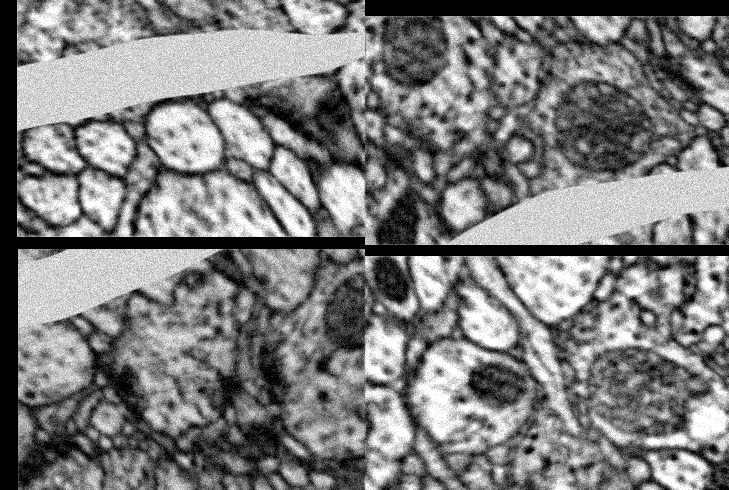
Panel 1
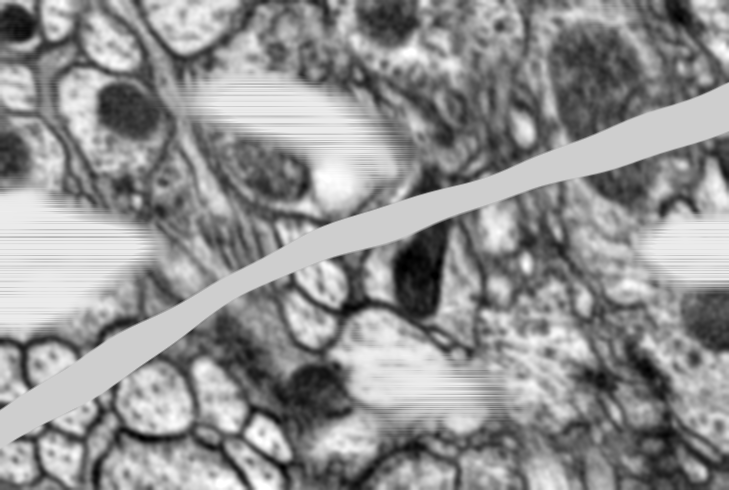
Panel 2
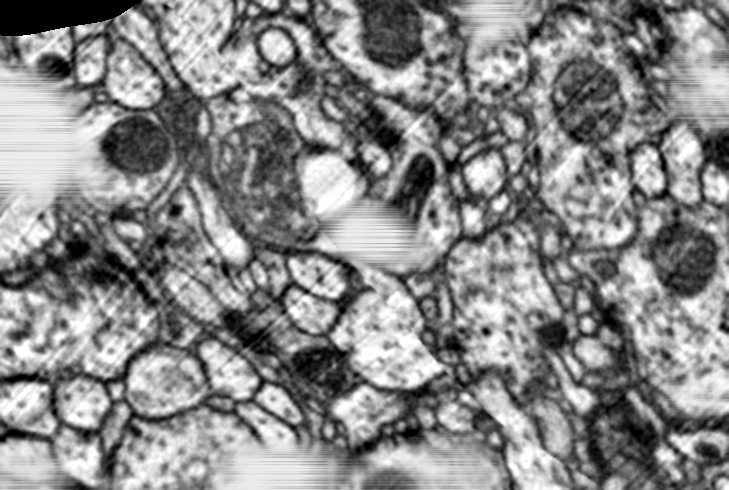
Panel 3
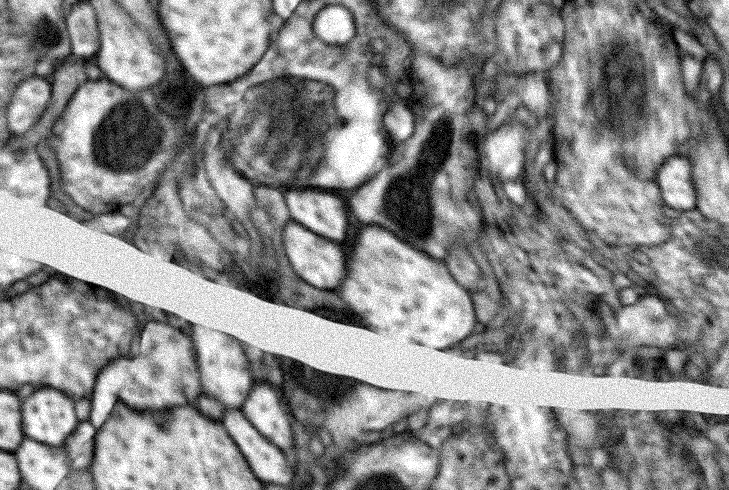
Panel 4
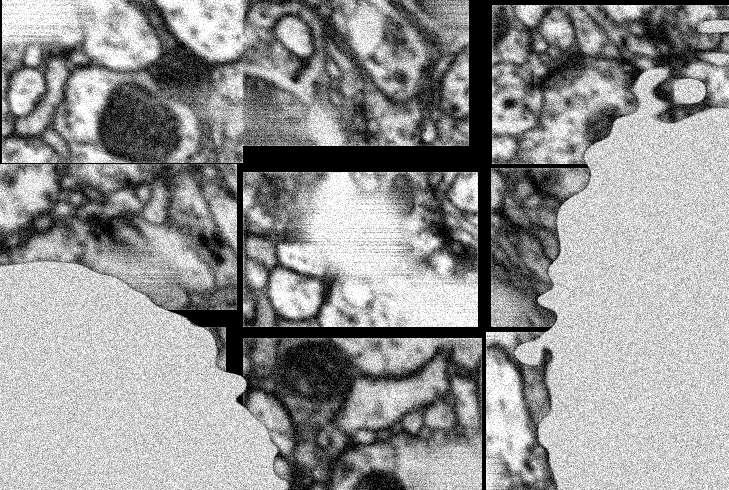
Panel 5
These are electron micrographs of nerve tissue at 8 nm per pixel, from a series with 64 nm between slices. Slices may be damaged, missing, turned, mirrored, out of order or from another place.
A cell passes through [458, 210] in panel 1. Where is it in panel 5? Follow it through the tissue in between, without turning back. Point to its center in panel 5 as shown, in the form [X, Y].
[470, 192]

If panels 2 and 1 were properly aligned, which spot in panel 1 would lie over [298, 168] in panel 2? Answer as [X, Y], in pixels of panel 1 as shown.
[674, 413]

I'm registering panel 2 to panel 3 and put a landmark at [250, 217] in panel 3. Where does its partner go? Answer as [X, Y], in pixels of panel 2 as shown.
[236, 177]

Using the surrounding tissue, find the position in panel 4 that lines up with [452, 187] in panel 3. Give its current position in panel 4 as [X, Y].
[466, 161]

